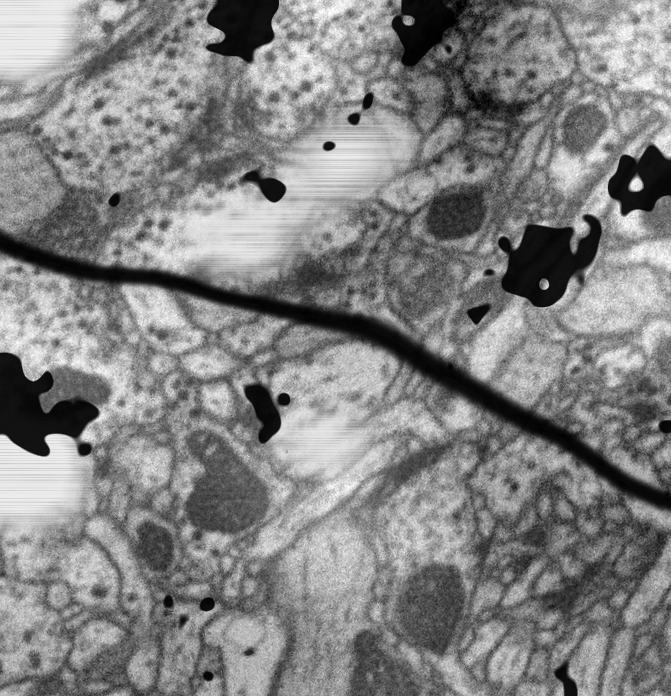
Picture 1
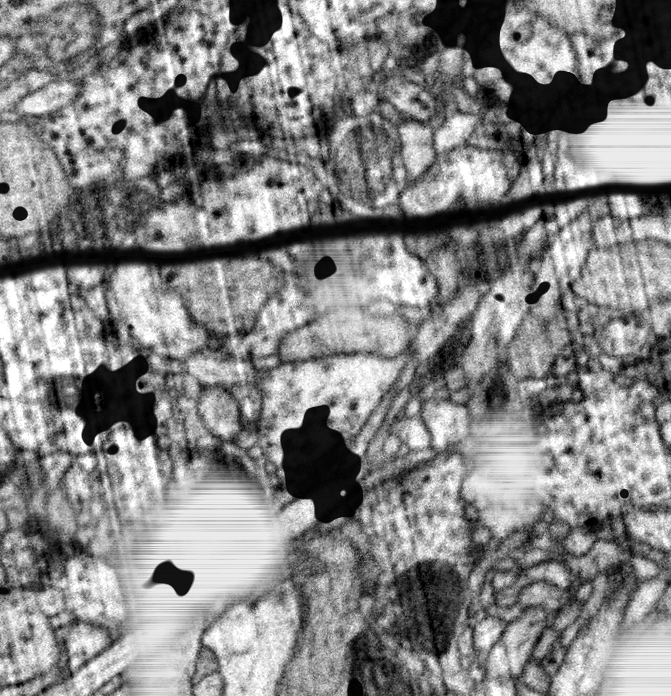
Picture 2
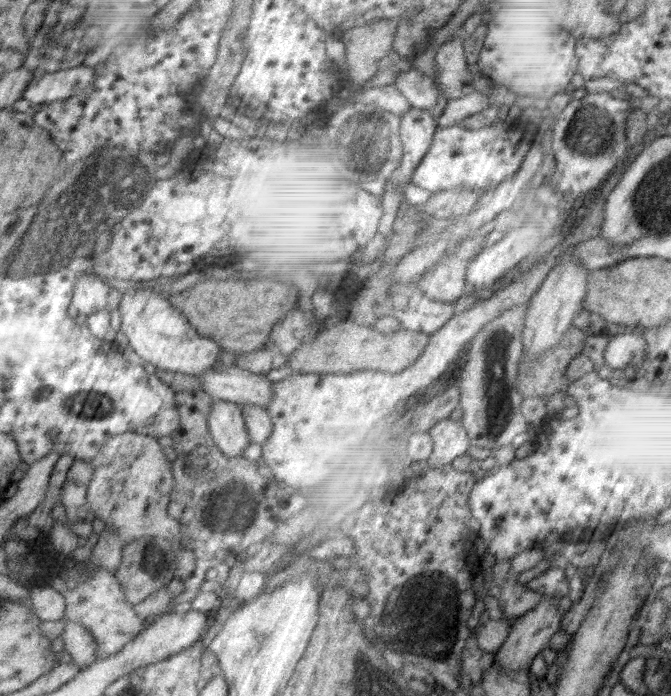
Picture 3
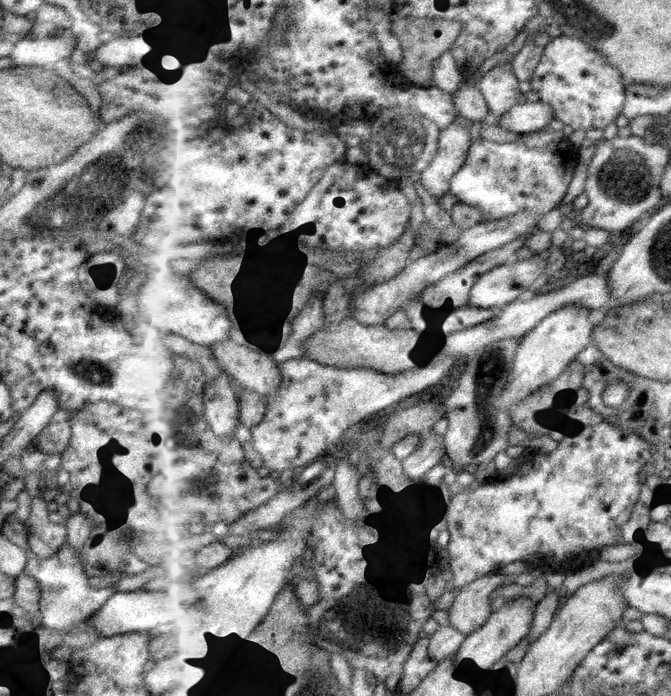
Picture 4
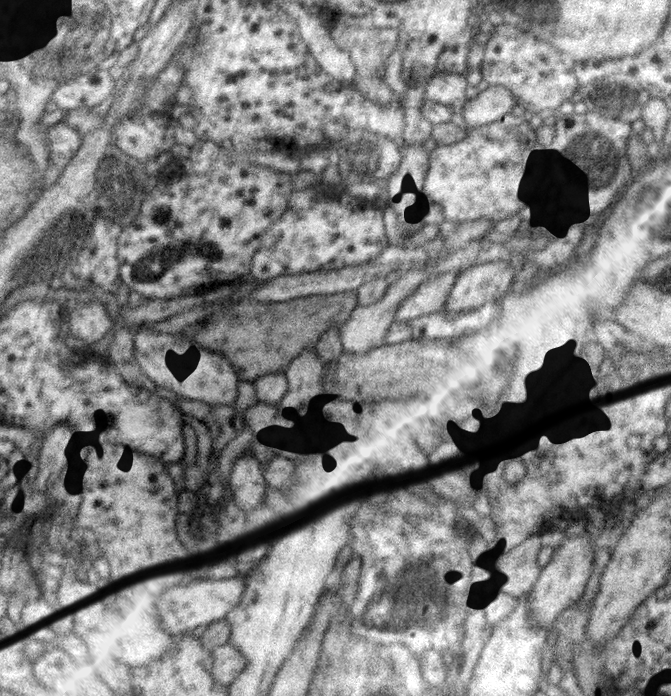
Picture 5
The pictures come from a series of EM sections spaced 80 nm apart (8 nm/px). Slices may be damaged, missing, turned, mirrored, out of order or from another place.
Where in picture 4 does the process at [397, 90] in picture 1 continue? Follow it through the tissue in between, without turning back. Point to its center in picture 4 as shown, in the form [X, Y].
[469, 103]

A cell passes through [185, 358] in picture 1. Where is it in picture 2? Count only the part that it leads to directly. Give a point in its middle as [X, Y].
[211, 368]

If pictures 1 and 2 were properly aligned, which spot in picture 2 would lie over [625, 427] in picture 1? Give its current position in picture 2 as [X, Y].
[632, 395]

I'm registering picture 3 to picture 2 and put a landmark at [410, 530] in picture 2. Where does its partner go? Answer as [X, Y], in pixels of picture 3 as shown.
[411, 541]

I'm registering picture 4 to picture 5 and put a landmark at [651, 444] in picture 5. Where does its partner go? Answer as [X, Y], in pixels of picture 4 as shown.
[624, 506]

